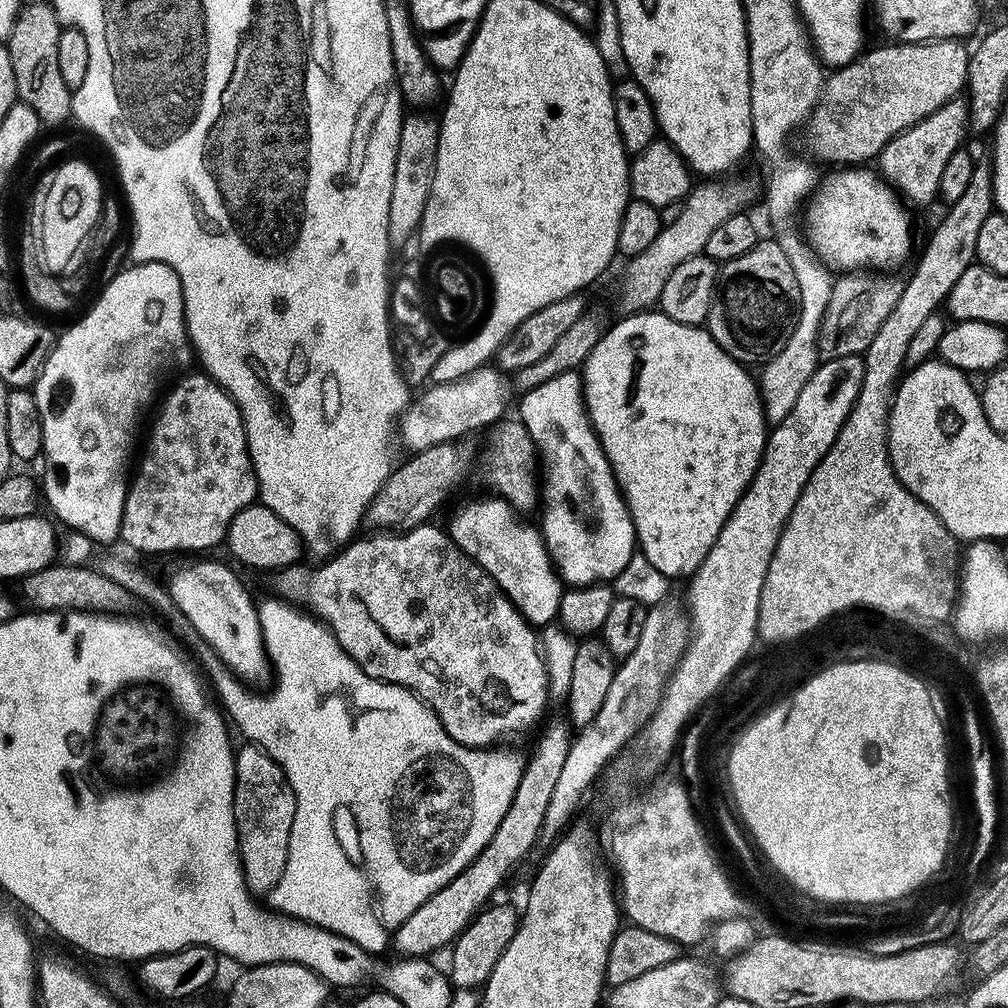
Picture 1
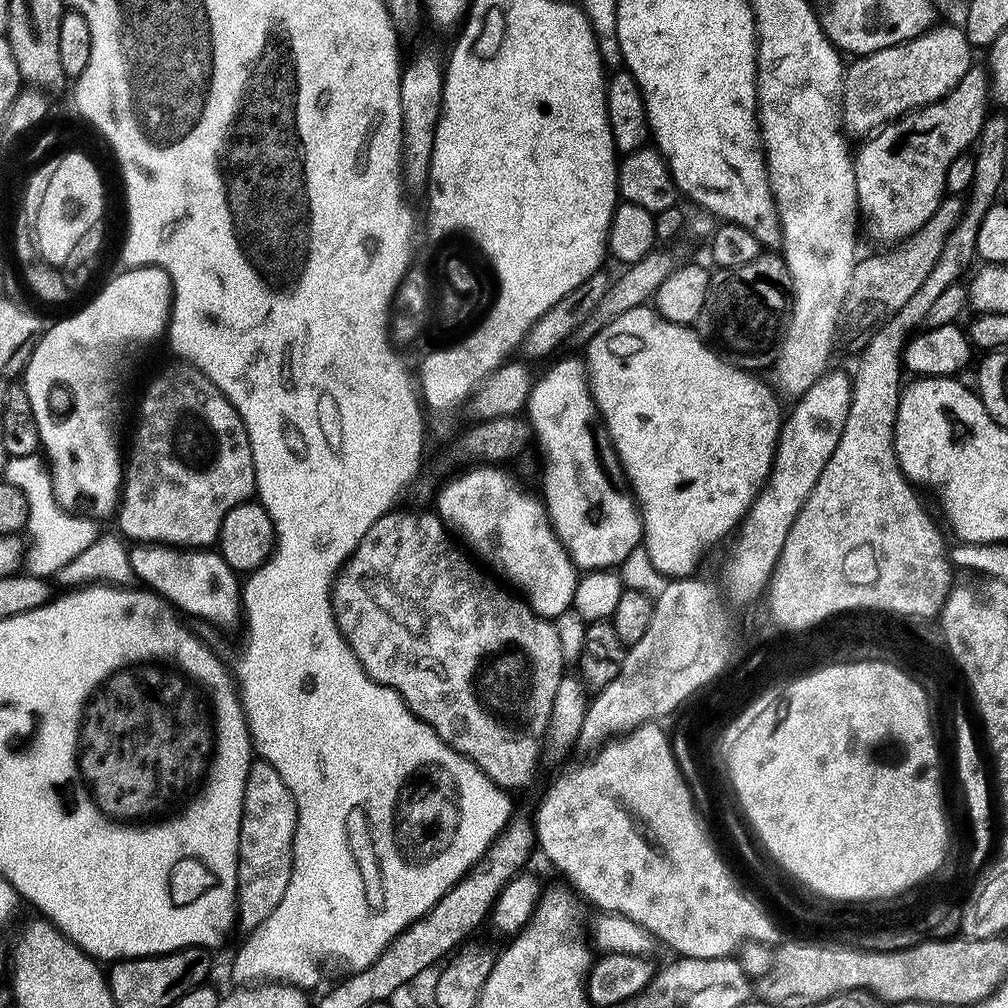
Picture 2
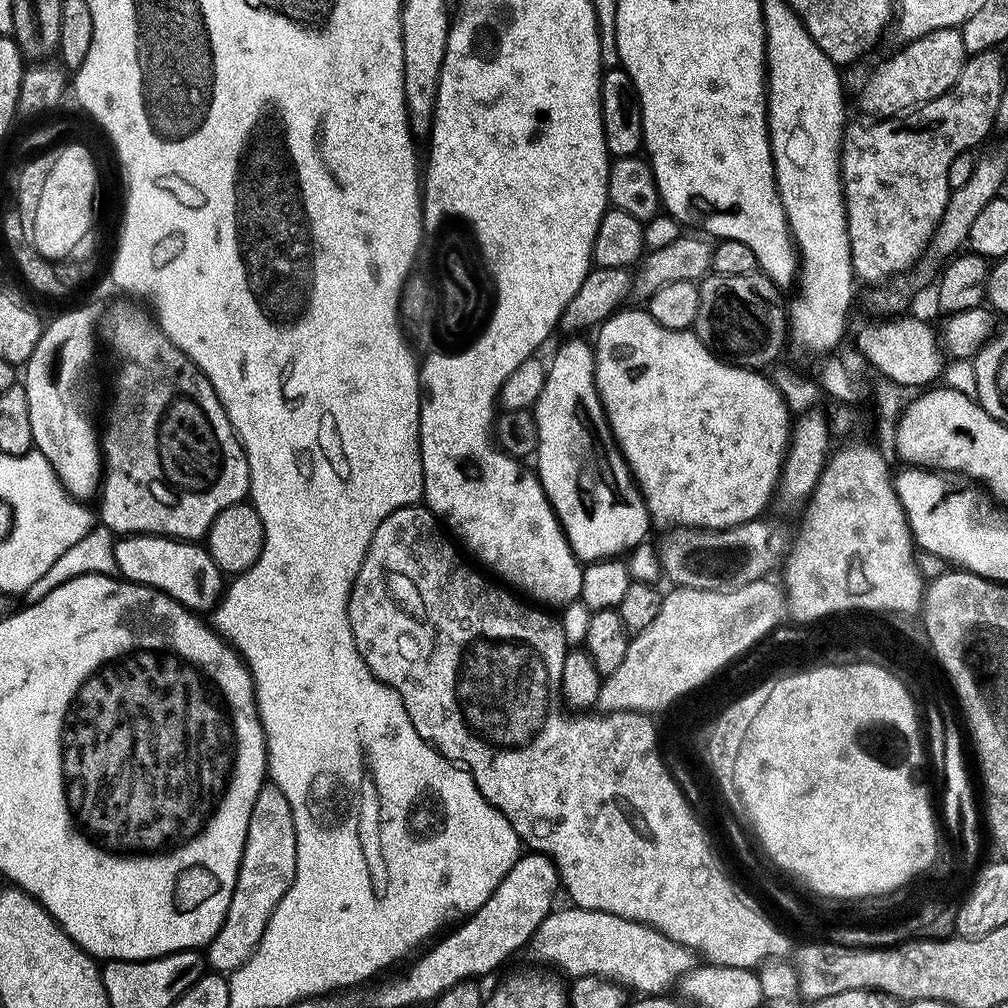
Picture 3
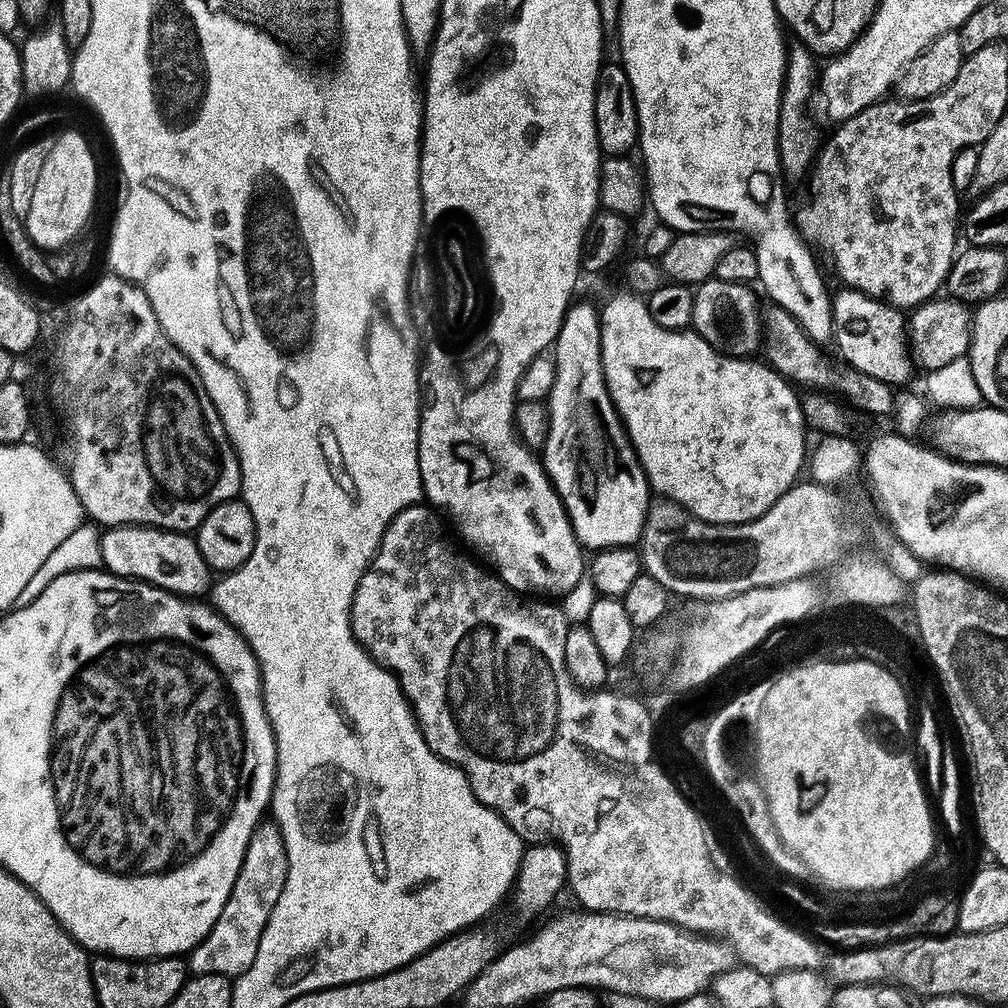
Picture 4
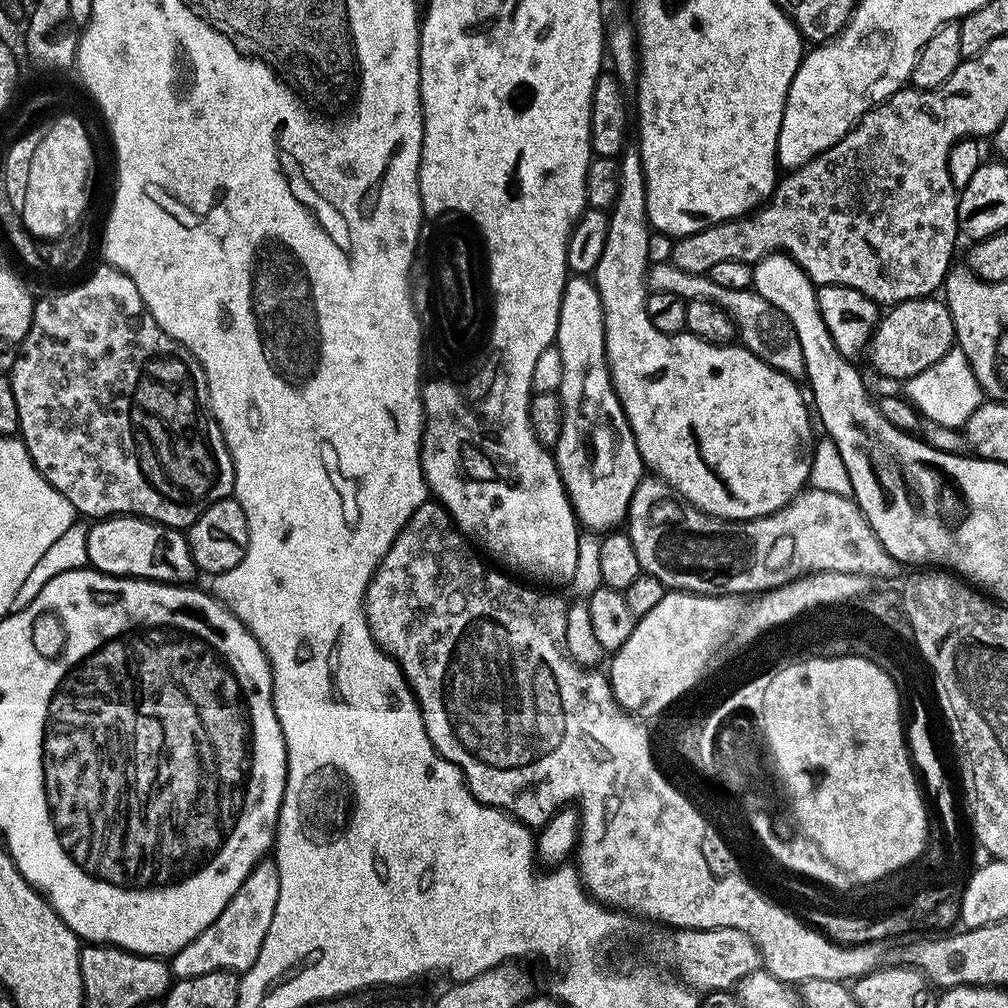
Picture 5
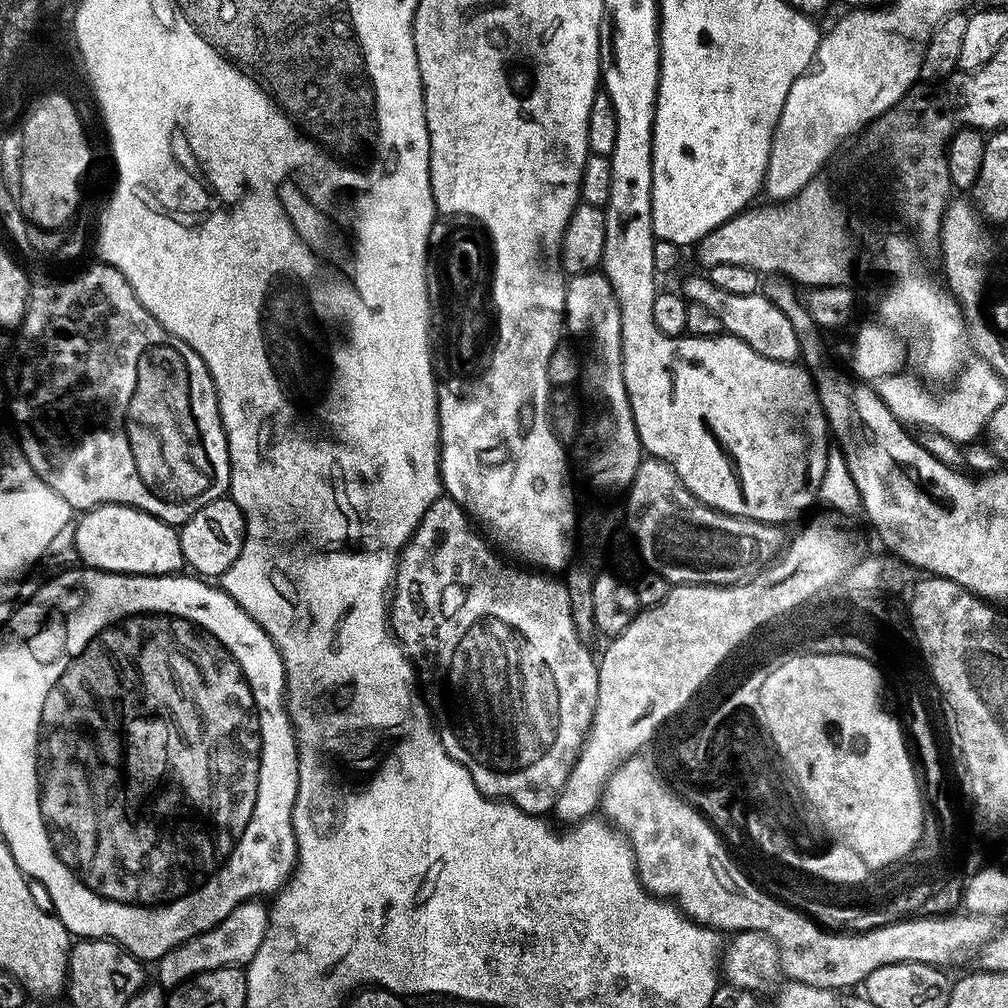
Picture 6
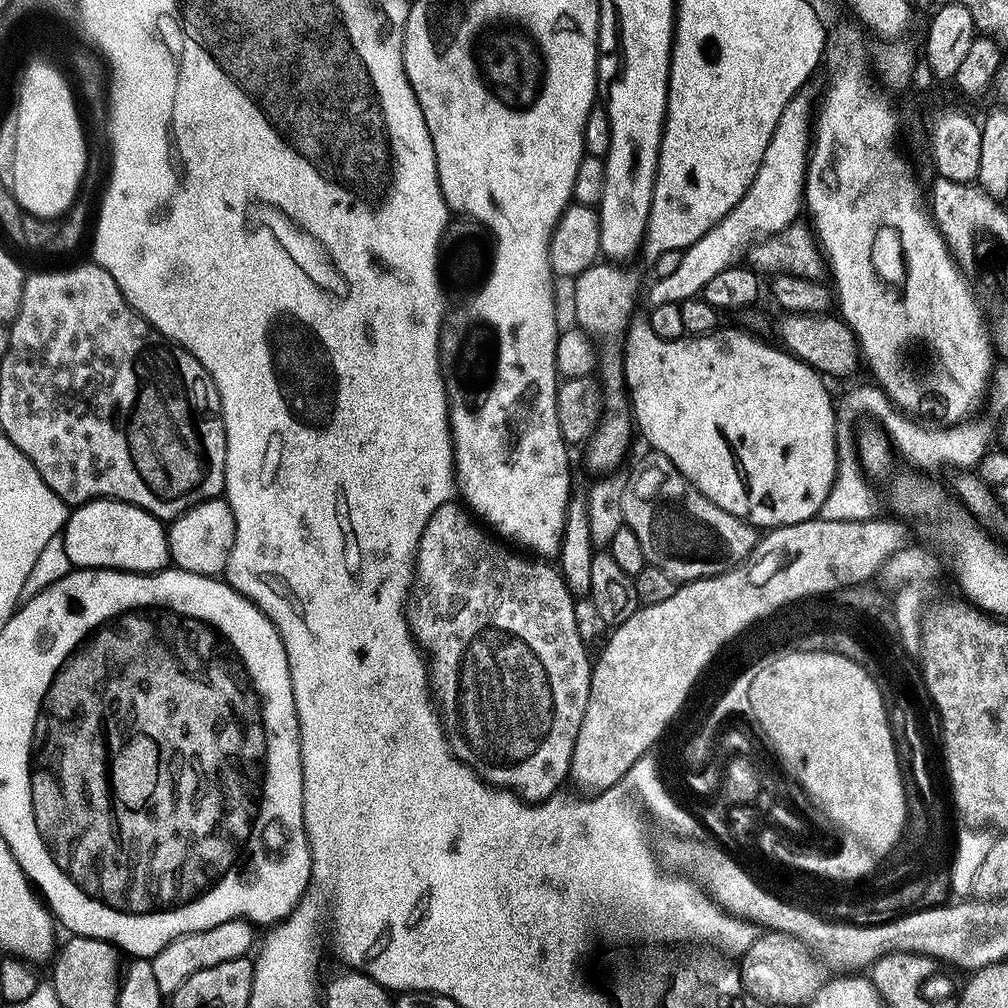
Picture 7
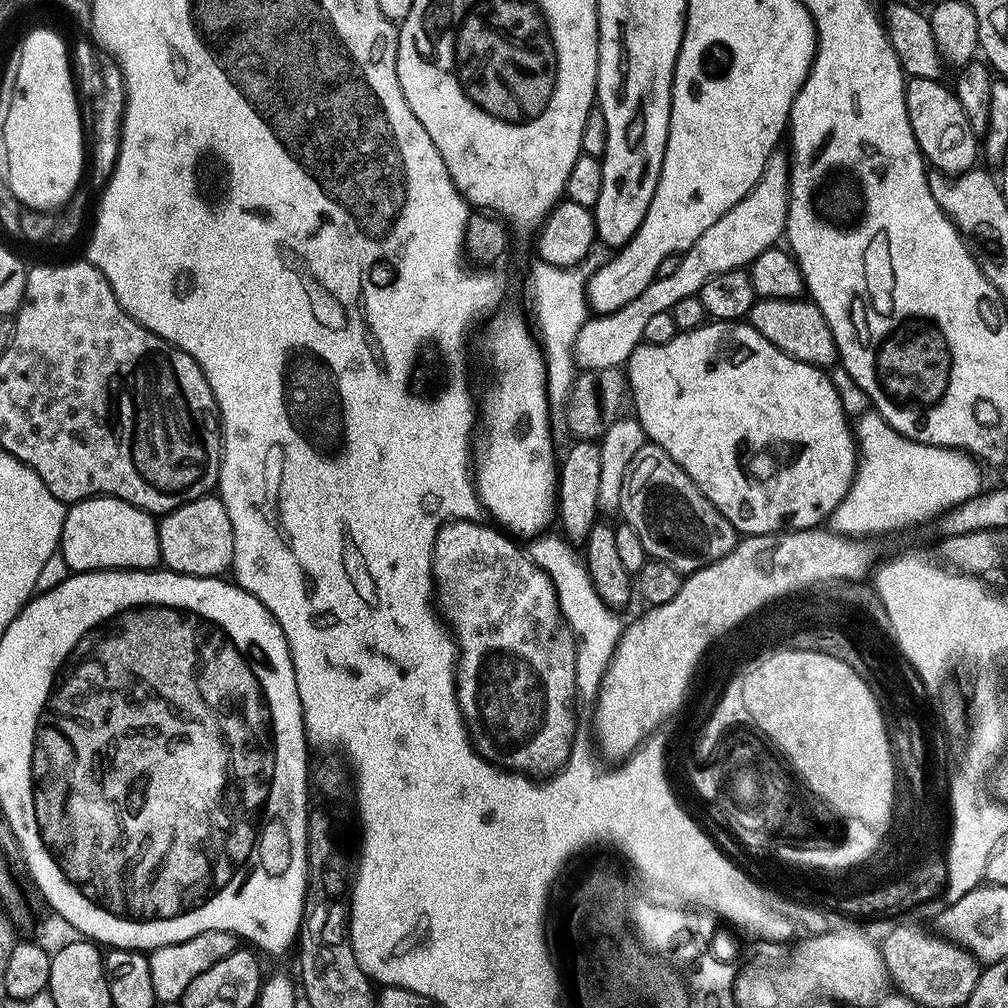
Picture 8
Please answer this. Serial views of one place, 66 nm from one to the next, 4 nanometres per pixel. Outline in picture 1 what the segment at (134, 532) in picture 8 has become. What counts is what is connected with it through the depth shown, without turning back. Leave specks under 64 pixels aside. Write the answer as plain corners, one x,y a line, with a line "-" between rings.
196,558
193,564
184,564
169,580
166,587
178,609
190,618
191,625
217,651
218,657
236,675
237,681
249,686
267,685
270,680
268,652
260,630
257,601
252,601
248,588
216,560

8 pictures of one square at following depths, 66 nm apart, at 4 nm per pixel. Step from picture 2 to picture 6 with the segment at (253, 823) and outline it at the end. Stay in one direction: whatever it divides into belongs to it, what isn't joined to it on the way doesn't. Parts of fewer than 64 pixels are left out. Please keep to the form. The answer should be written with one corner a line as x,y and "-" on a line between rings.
249,898
234,906
234,910
230,910
230,914
222,918
222,922
218,922
210,930
192,936
184,944
178,945
177,948
160,957
158,967
160,967
161,982
159,983
165,989
171,990
177,984
206,970
247,966
254,958
254,954
258,954
258,946
262,946
262,938
266,938
269,911
269,905
263,904
260,898

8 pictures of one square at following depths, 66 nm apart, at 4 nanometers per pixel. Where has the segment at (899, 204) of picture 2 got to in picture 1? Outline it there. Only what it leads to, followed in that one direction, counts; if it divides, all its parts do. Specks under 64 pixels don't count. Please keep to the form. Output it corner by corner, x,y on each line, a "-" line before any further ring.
960,98
946,102
946,106
934,110
922,122
890,138
878,157
878,171
905,201
928,204
937,199
942,170
950,156
962,148
964,135
969,132
967,103

